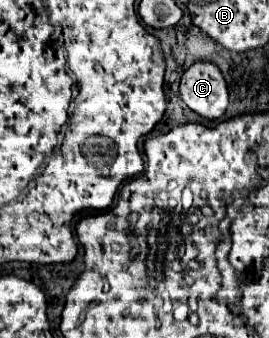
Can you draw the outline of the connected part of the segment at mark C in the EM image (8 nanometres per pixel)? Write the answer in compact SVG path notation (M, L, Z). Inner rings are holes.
M195 63L181 77L183 103L203 119L219 119L229 101L227 83L213 63Z

